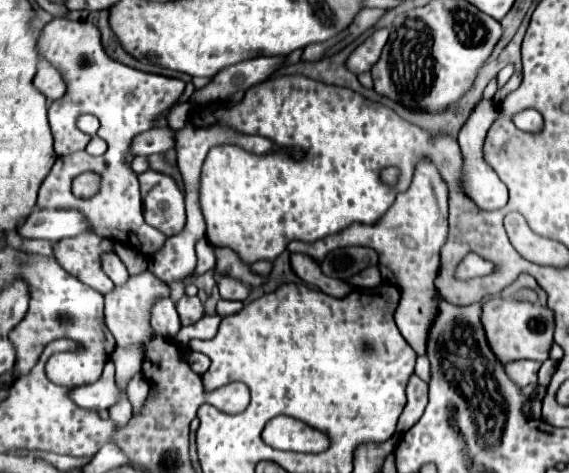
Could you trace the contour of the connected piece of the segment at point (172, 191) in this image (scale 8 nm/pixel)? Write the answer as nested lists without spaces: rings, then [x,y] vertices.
[[[145,171],[139,175],[143,215],[149,225],[173,237],[185,227],[185,203],[177,183],[157,171]]]

